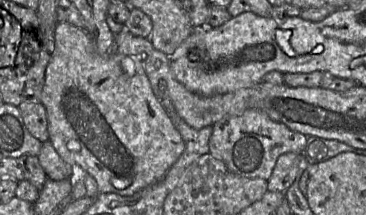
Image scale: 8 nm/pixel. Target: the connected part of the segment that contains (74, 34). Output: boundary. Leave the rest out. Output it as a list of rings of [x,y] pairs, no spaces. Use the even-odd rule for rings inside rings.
[[[58,22],[56,26],[55,48],[46,68],[45,81],[40,101],[46,110],[49,141],[60,158],[73,167],[72,175],[69,178],[72,186],[75,184],[75,177],[84,179],[84,175],[87,173],[97,182],[99,188],[98,191],[100,193],[115,193],[121,196],[131,196],[138,191],[160,181],[185,150],[185,142],[183,141],[178,130],[174,127],[165,109],[156,98],[140,58],[137,56],[124,56],[115,52],[99,54],[89,34],[85,30],[80,29],[70,23]],[[125,57],[130,57],[133,60],[135,65],[135,74],[128,75],[123,70],[122,61]]]

